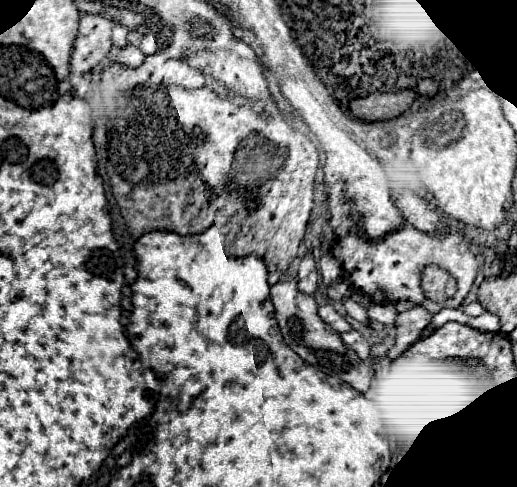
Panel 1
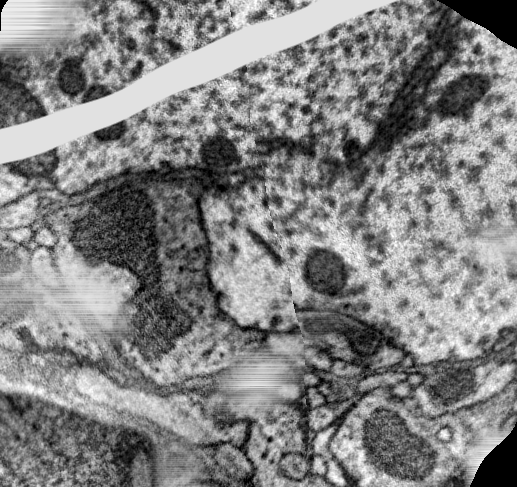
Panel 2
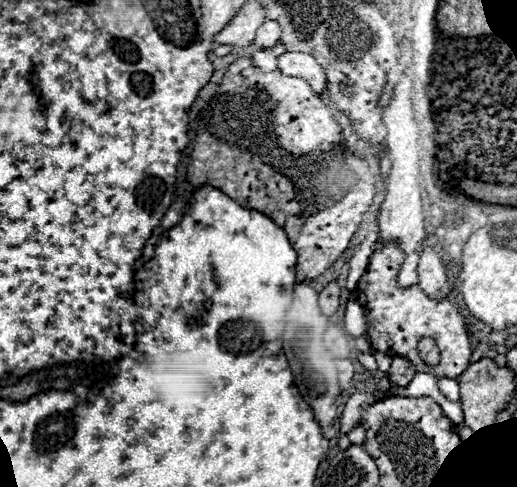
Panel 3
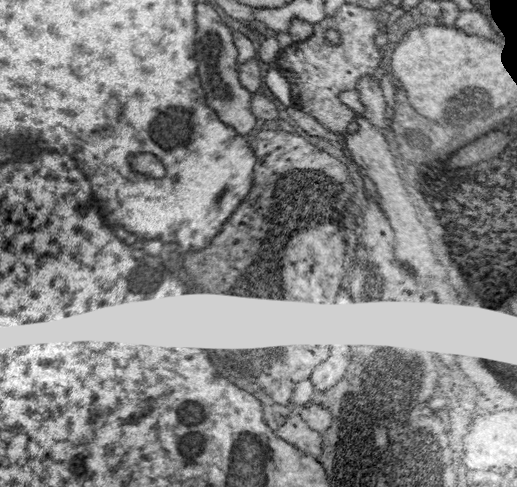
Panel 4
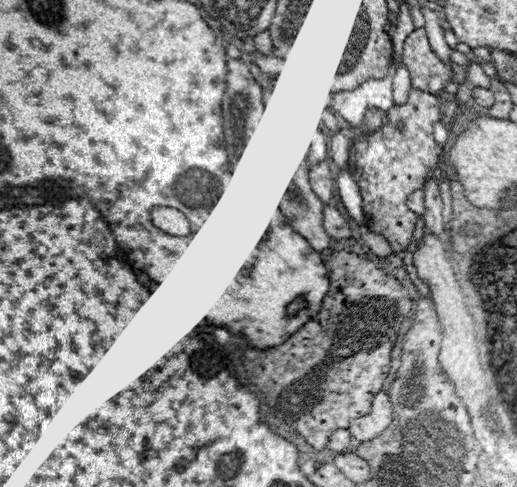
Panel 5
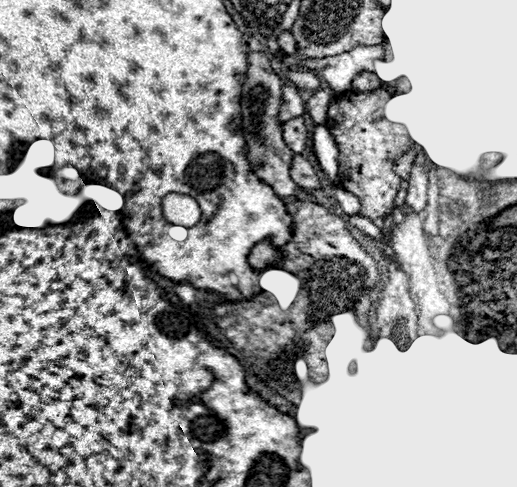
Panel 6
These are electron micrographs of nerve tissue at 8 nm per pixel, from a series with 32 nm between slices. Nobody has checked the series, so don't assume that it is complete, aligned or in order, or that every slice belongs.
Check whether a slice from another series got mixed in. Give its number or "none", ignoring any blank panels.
none

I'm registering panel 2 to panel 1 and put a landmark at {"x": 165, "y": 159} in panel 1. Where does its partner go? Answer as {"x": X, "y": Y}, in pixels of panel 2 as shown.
{"x": 135, "y": 238}

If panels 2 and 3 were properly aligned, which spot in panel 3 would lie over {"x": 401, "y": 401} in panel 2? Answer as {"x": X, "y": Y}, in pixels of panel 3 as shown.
{"x": 368, "y": 443}

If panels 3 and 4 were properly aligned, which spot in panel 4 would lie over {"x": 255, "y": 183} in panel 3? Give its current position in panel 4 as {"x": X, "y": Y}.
{"x": 245, "y": 230}

